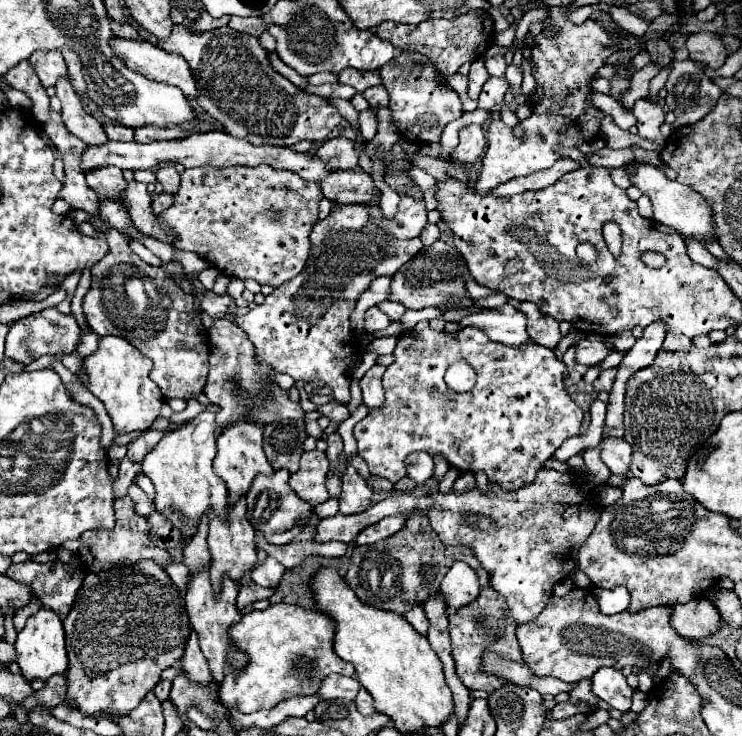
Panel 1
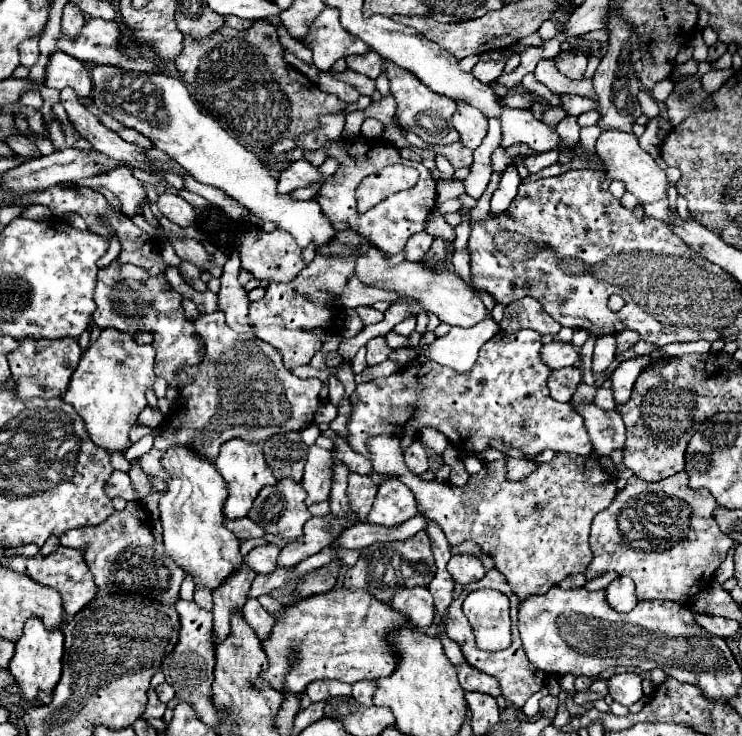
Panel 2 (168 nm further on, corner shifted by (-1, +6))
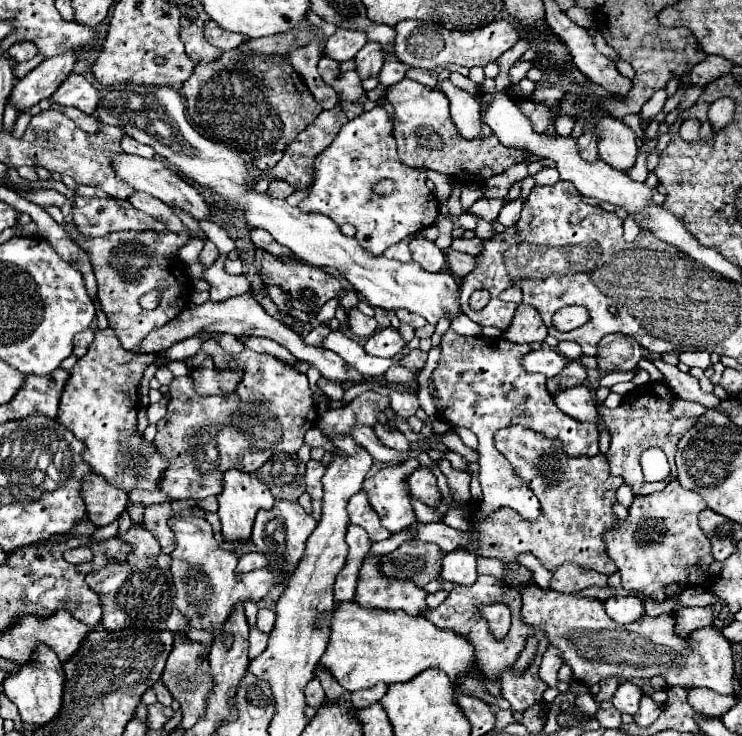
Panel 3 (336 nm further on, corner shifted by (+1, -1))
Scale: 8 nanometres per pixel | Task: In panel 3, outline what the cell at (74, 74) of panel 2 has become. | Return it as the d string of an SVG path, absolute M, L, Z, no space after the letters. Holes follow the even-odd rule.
M71 72L51 98L59 106L75 106L85 114L93 114L99 102L99 92L81 74Z

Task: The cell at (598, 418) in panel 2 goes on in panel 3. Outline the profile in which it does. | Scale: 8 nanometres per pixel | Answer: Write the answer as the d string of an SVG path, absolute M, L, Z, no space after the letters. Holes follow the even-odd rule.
M573 386L567 388L559 394L555 394L555 404L559 406L559 410L563 410L567 416L579 420L579 422L593 422L599 426L599 418L597 418L597 406L595 400L591 398L589 390L585 386Z

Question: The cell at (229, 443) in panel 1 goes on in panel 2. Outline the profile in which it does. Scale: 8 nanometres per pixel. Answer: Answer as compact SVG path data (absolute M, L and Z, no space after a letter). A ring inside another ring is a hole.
M231 439L227 443L221 445L219 457L215 461L215 467L219 471L219 475L223 477L223 481L227 483L227 501L223 505L223 513L227 519L241 519L247 517L251 503L255 501L255 495L259 495L259 491L267 485L275 485L277 479L273 477L271 469L267 467L263 453L261 453L261 445L257 443L247 443L243 439Z

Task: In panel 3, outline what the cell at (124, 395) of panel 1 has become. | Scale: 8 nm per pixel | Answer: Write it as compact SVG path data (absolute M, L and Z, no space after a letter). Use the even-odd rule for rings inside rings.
M111 328L99 330L87 354L73 366L59 404L57 420L87 446L85 462L93 466L95 474L105 476L109 484L125 492L133 488L155 490L153 482L161 478L161 466L165 466L165 462L159 462L153 444L135 434L137 388L145 368L153 362L155 354L129 354Z

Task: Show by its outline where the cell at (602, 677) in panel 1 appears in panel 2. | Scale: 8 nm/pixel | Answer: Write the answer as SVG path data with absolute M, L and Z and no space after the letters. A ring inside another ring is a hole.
M621 673L609 679L609 695L621 705L633 705L643 697L641 677L637 673Z

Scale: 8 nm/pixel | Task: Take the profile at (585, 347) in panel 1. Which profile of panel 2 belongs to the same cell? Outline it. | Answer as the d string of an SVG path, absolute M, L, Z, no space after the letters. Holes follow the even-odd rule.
M551 341L541 347L541 359L547 363L547 367L563 369L571 367L579 361L579 351L571 343L561 343L561 341Z

